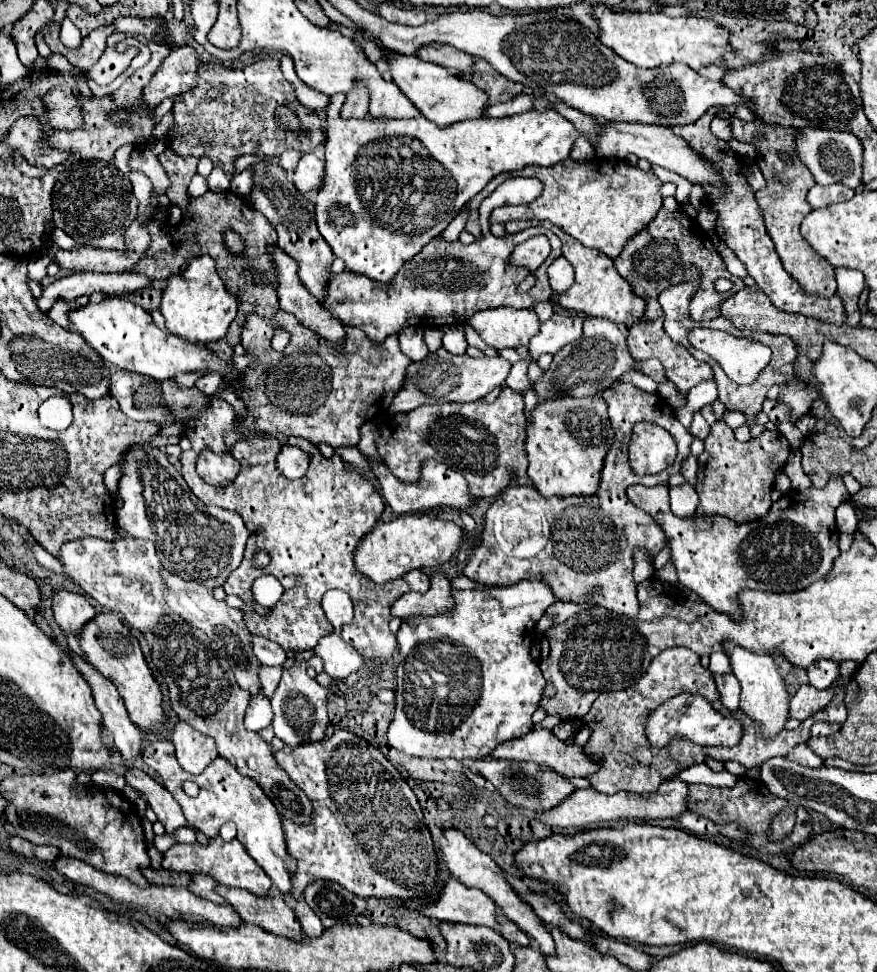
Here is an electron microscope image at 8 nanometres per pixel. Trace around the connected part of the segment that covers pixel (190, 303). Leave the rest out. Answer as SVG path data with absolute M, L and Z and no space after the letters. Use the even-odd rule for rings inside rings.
M210 256L188 260L188 268L184 272L168 278L168 286L164 290L160 306L160 312L166 318L166 328L174 336L198 346L222 340L230 328L230 322L236 318L236 310L238 300L226 290L224 282L216 274L216 266Z

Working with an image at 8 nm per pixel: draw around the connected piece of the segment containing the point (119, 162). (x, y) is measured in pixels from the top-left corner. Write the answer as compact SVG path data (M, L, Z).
M124 144L124 146L120 146L120 148L114 152L114 164L116 164L116 168L118 168L120 172L128 172L128 156L130 156L132 150L134 150L132 144Z

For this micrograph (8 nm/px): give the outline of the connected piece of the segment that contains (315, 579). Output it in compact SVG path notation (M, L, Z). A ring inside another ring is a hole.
M212 400L212 408L208 408L208 412L204 412L204 416L196 420L196 424L184 428L184 436L192 442L192 448L180 454L180 474L190 490L204 504L214 504L238 512L244 518L246 528L252 532L240 568L236 568L224 582L226 594L234 594L244 600L244 624L252 634L280 644L286 652L302 652L313 649L322 636L332 633L332 624L326 622L320 604L322 592L330 588L346 590L354 604L354 620L350 624L344 624L340 634L368 662L372 662L372 668L376 672L380 672L382 664L392 656L398 644L396 636L388 628L388 622L392 618L392 604L406 592L428 592L430 578L420 570L410 570L388 584L376 584L366 576L360 576L354 566L354 550L362 542L362 538L376 526L386 506L376 486L364 474L344 464L338 454L334 454L332 458L324 458L314 444L302 438L288 438L288 444L308 452L310 468L304 478L288 480L276 470L276 456L282 448L280 442L272 438L246 438L234 448L226 448L224 432L234 428L234 416L236 412L228 402ZM206 448L218 454L232 454L242 464L240 474L226 488L214 488L196 474L198 454ZM256 526L262 526L264 532L254 534ZM260 550L270 556L270 564L266 568L256 568L252 564L254 554ZM260 574L272 574L284 586L280 602L264 616L254 612L252 606L252 580L256 580Z

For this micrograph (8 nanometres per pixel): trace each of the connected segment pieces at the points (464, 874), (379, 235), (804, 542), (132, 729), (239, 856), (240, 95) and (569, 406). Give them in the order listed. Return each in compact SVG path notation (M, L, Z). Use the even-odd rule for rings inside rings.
M446 828L446 830L442 832L442 836L444 836L444 846L442 846L440 852L442 852L444 866L450 870L450 874L452 874L456 880L460 880L464 886L482 890L482 892L500 908L500 912L502 912L508 920L512 920L524 934L532 936L532 938L540 944L542 954L554 952L554 940L552 940L552 936L548 936L546 926L538 920L538 916L532 912L532 908L530 908L528 904L524 904L524 900L520 900L520 896L512 890L512 886L510 886L510 884L506 882L506 878L502 876L502 870L496 866L496 862L494 862L488 854L480 852L480 850L478 850L460 830L456 830L456 828Z
M336 93L330 96L330 104L326 108L326 170L328 170L328 180L316 196L316 224L318 224L318 230L324 236L324 240L330 244L334 256L344 260L346 272L364 274L376 282L390 282L406 260L410 260L414 254L418 254L422 250L422 246L426 246L432 238L436 238L438 234L444 232L444 228L458 216L462 206L466 202L470 202L470 198L474 198L492 180L492 176L496 176L500 172L522 170L522 168L532 166L532 164L552 166L552 164L568 158L568 154L574 146L574 140L578 136L582 136L570 120L562 118L554 110L544 110L544 112L530 110L530 112L506 116L506 118L464 120L460 124L454 124L454 128L440 128L440 126L436 126L424 118L414 118L414 120L356 120L356 118L350 118L350 120L346 120L340 116L340 108L342 108L345 100L346 95L344 93Z
M832 478L824 488L790 490L772 504L772 510L762 520L752 524L736 524L728 518L676 518L668 504L668 486L646 488L634 484L628 488L628 498L664 526L666 544L672 548L672 562L678 570L678 580L696 592L716 612L740 620L742 608L738 592L744 588L762 592L796 592L812 582L826 578L838 550L836 508L850 494L842 478Z
M68 650L68 654L76 670L90 684L94 704L102 714L102 724L106 726L106 730L110 730L116 748L124 756L124 764L130 764L142 750L142 730L130 720L124 702L116 692L116 686L108 678L100 676L100 672L96 672L96 668L88 660L74 654L72 650Z
M220 836L208 840L206 844L194 842L194 844L180 844L176 842L168 852L162 854L162 868L166 870L176 870L176 872L204 872L212 876L218 884L232 886L232 888L242 888L248 890L256 896L266 896L272 880L266 876L266 872L248 856L246 848L234 838L230 842L224 842Z
M264 58L246 68L226 68L218 62L200 62L198 80L194 88L182 94L172 106L174 126L168 132L168 148L178 156L208 156L214 166L220 166L226 176L234 174L234 162L244 154L280 156L284 150L294 148L300 152L314 152L324 146L320 116L302 106L294 94L294 86L282 76L280 60ZM278 104L290 106L300 116L304 130L310 134L308 140L292 136L274 120Z
M590 396L590 398L564 398L564 400L548 400L544 404L538 404L536 410L530 416L530 422L526 426L526 452L530 458L528 476L532 478L536 490L544 496L594 496L600 486L600 472L604 468L604 458L614 442L614 430L610 426L610 418L606 412L606 404L602 396Z

